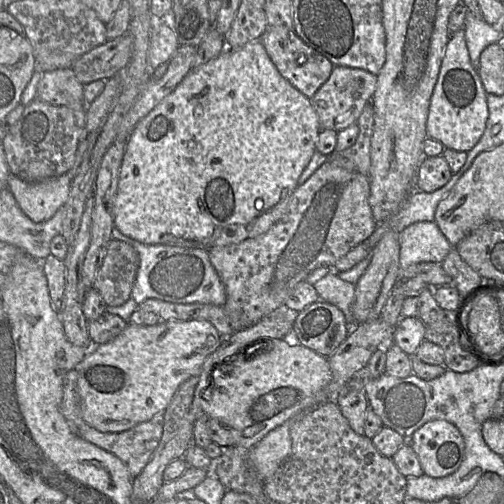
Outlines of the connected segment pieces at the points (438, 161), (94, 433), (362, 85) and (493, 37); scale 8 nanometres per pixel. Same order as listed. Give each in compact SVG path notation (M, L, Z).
M443 155L425 158L416 176L416 189L434 192L445 186L453 173Z
M159 412L151 420L140 423L130 430L119 433L100 432L86 424L82 418L80 418L80 425L75 426L69 422L68 424L73 433L83 440L90 442L121 459L127 465L132 476L136 477L146 467L158 448L164 430L164 415L165 412Z
M334 66L328 80L310 99L315 109L320 129L331 129L337 132L357 123L364 107L370 103L377 87L377 77L370 72L345 66Z
M468 12L463 29L471 64L478 72L482 51L490 44L498 43L503 34L498 26L489 25L482 17L476 18Z

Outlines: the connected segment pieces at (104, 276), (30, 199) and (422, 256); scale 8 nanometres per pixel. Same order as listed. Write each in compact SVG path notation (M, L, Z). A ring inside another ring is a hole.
M110 240L93 283L93 288L106 305L118 307L131 298L138 266L139 256L131 245L120 240Z
M9 173L8 188L22 212L33 222L50 219L66 202L72 176L68 173L36 182L27 182Z
M417 222L399 234L400 265L407 268L419 263L442 264L453 245L436 222Z

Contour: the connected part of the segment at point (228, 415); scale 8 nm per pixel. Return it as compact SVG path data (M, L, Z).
M265 340L246 347L243 355L214 368L200 405L211 419L230 427L235 446L250 450L271 430L304 409L315 409L318 394L329 384L328 357L295 340Z

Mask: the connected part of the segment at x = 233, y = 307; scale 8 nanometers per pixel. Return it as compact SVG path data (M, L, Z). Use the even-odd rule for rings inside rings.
M326 161L304 184L297 186L282 218L268 231L238 244L210 249L210 261L225 286L226 302L223 308L231 326L240 331L255 325L263 317L285 305L291 291L298 283L305 281L310 272L322 266L334 267L339 259L366 241L378 226L372 215L369 198L368 176Z

